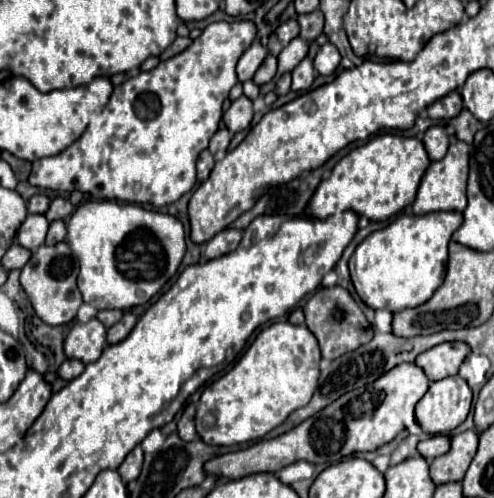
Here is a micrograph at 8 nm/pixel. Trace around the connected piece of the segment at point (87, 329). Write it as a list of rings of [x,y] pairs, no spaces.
[[[91,318],[89,322],[75,322],[65,338],[65,356],[77,358],[85,364],[95,362],[105,346],[105,326]]]

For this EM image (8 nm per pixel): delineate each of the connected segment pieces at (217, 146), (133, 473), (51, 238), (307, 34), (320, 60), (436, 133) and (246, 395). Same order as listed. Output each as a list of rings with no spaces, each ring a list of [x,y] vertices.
[[[221,128],[221,130],[217,130],[215,136],[211,138],[211,142],[209,142],[209,152],[215,154],[215,156],[221,156],[221,154],[227,150],[229,142],[231,142],[231,132],[229,132],[227,128]]]
[[[137,446],[137,448],[133,448],[127,454],[127,458],[123,460],[123,464],[117,468],[117,472],[121,474],[121,478],[125,482],[131,482],[131,480],[135,480],[139,476],[141,464],[143,464],[143,450],[141,450],[141,446]]]
[[[55,220],[55,222],[51,222],[51,226],[49,226],[45,244],[57,244],[57,242],[63,242],[65,236],[67,236],[67,230],[65,230],[63,220]]]
[[[317,10],[317,12],[309,12],[305,16],[299,16],[297,18],[299,24],[301,24],[301,38],[307,40],[307,42],[313,42],[321,32],[323,32],[323,24],[325,24],[325,18],[323,18],[323,12]]]
[[[327,42],[327,44],[323,44],[319,48],[319,52],[315,56],[315,70],[321,76],[329,76],[329,74],[333,74],[337,70],[339,62],[341,62],[339,50],[331,42]]]
[[[431,126],[423,136],[423,146],[429,160],[441,160],[449,148],[449,138],[443,126]]]
[[[275,322],[267,326],[257,334],[253,344],[239,358],[239,362],[227,374],[223,374],[203,390],[195,416],[199,438],[211,446],[235,446],[263,438],[267,432],[283,424],[293,410],[303,408],[311,400],[317,388],[319,360],[321,352],[317,338],[309,332],[307,326],[295,326],[291,322]]]

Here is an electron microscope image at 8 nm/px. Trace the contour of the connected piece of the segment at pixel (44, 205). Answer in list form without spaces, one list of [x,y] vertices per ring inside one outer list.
[[[35,194],[29,202],[27,202],[27,208],[31,214],[45,214],[47,208],[49,208],[49,198],[45,194]]]

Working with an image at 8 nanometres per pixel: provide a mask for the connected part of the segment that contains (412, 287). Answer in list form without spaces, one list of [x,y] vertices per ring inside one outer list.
[[[431,212],[423,216],[415,214],[401,214],[393,220],[387,228],[369,234],[353,252],[349,260],[349,272],[359,298],[371,308],[385,308],[389,312],[401,312],[405,308],[421,306],[425,300],[433,296],[433,292],[441,286],[445,278],[445,264],[447,264],[447,244],[451,234],[461,226],[463,216],[459,212]]]

